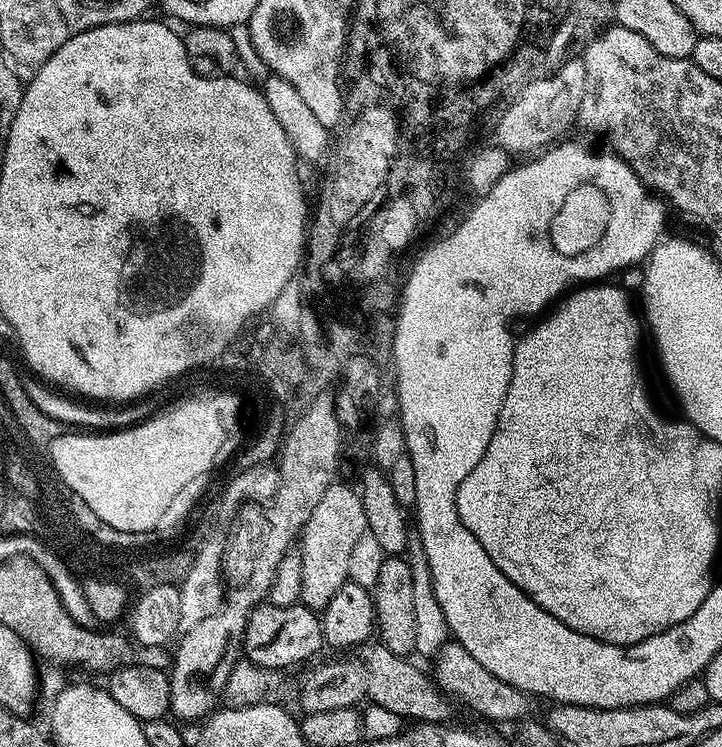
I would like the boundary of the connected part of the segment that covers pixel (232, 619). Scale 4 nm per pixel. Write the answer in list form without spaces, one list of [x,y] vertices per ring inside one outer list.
[[[240,600],[236,601],[234,606],[218,609],[213,616],[202,618],[202,622],[198,622],[198,626],[190,626],[179,637],[178,643],[175,645],[175,648],[177,647],[176,656],[174,652],[170,660],[170,712],[177,721],[200,719],[203,721],[217,711],[226,682],[230,678],[234,666],[242,659],[244,635],[248,629],[249,617],[248,606],[245,606],[244,603],[246,602]]]

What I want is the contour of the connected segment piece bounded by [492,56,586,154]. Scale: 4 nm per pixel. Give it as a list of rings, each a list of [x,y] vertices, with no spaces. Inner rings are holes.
[[[571,57],[565,59],[565,61],[556,69],[551,75],[544,76],[542,79],[536,79],[532,83],[528,83],[524,88],[519,89],[519,92],[515,95],[516,99],[512,101],[504,108],[502,118],[496,123],[492,131],[492,138],[495,145],[504,151],[515,154],[515,152],[528,152],[524,154],[530,154],[534,148],[535,150],[543,149],[548,145],[551,145],[554,141],[557,141],[572,124],[579,119],[580,108],[582,104],[582,98],[585,97],[586,90],[586,70],[585,64],[581,57]]]

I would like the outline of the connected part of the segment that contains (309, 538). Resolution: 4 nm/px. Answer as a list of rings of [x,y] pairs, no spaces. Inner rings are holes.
[[[334,482],[322,494],[310,522],[306,522],[298,541],[302,558],[302,594],[300,600],[313,610],[322,610],[338,594],[343,584],[349,583],[350,554],[358,538],[368,531],[366,510],[360,501],[360,493],[355,487],[347,488],[341,482]]]

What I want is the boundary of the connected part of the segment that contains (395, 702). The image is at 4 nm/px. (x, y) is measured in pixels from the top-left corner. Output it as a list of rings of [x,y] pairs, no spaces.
[[[372,642],[363,649],[362,663],[367,673],[367,699],[378,706],[386,706],[386,710],[394,710],[408,722],[425,722],[427,724],[443,724],[451,721],[453,701],[436,684],[431,675],[428,676],[420,668],[415,668],[411,659],[396,656],[385,644]]]

